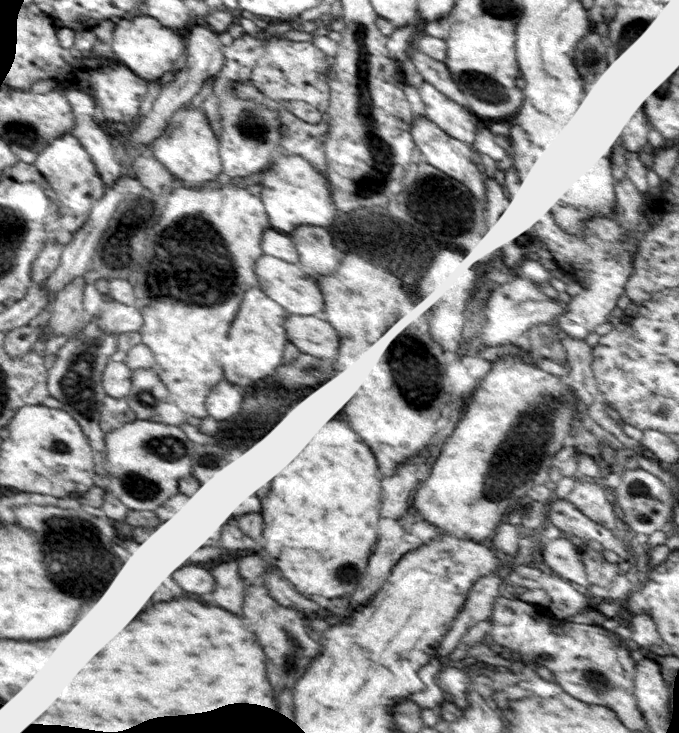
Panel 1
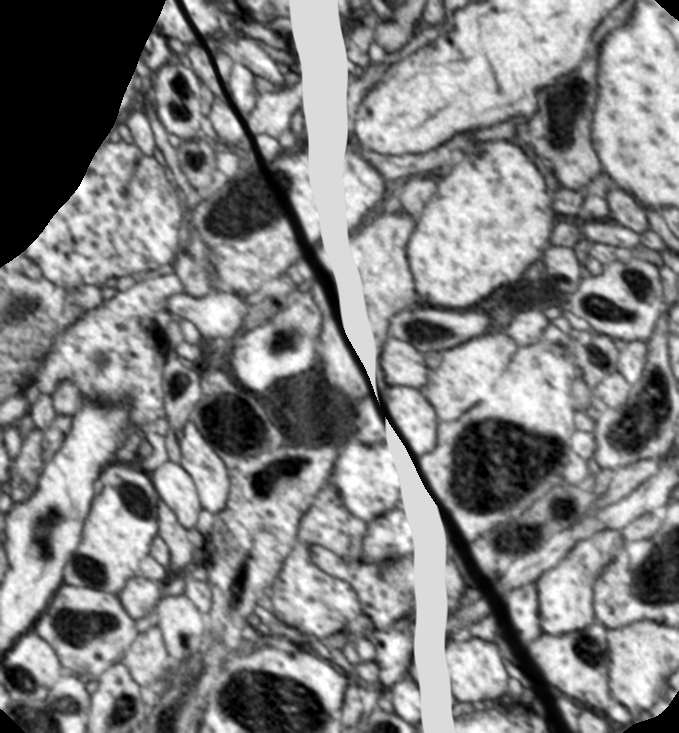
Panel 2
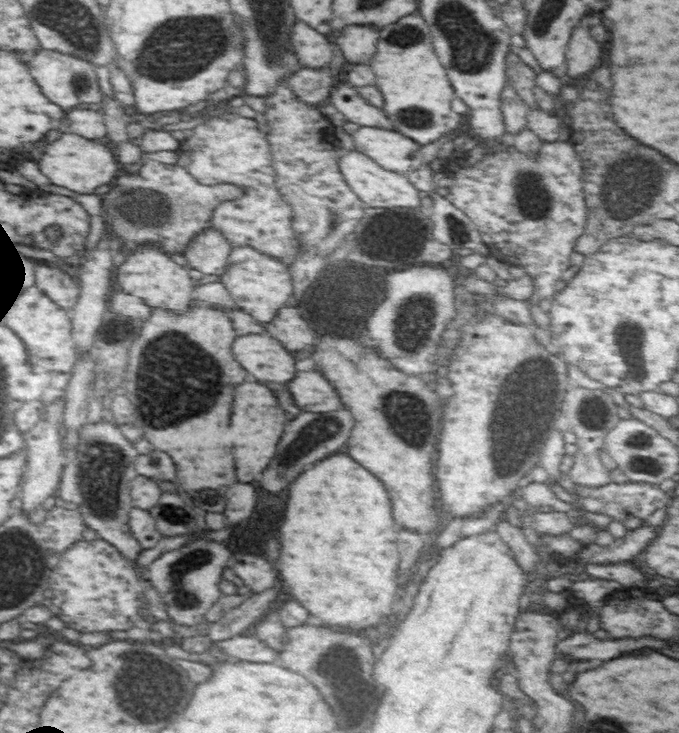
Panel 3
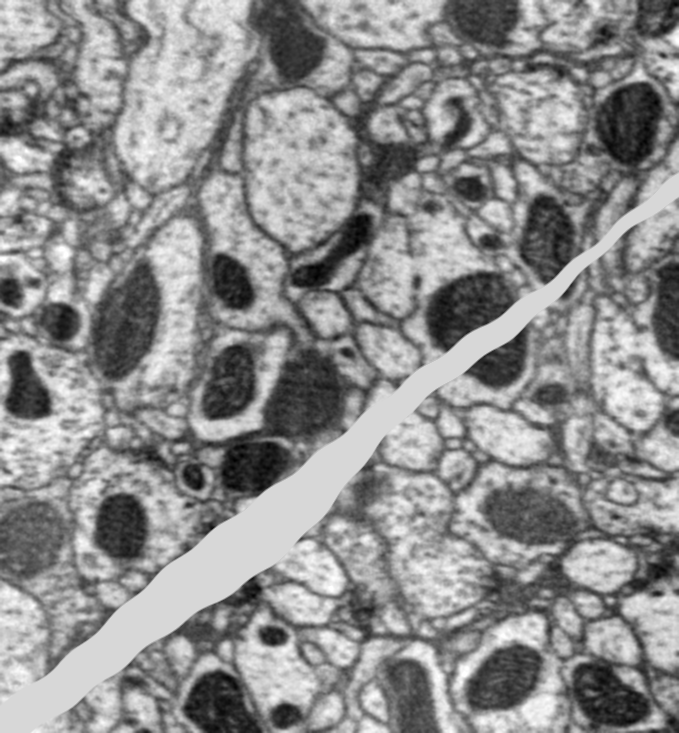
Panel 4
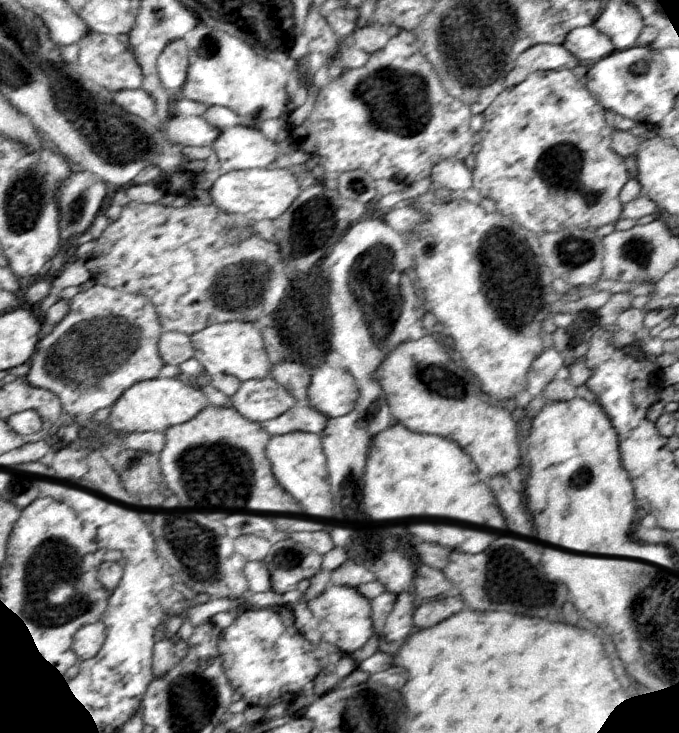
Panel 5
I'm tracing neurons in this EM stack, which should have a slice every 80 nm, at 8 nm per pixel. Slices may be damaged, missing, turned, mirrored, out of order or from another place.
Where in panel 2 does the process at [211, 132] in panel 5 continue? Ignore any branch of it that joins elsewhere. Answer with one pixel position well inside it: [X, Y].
[173, 533]

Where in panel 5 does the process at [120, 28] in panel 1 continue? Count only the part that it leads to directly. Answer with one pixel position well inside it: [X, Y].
[6, 340]

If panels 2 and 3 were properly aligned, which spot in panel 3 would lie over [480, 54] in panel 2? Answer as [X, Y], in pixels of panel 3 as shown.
[447, 685]

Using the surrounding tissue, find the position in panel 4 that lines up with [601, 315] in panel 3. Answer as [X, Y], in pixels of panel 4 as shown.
[57, 412]

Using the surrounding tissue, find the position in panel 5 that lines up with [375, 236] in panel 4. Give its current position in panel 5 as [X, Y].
[331, 494]

